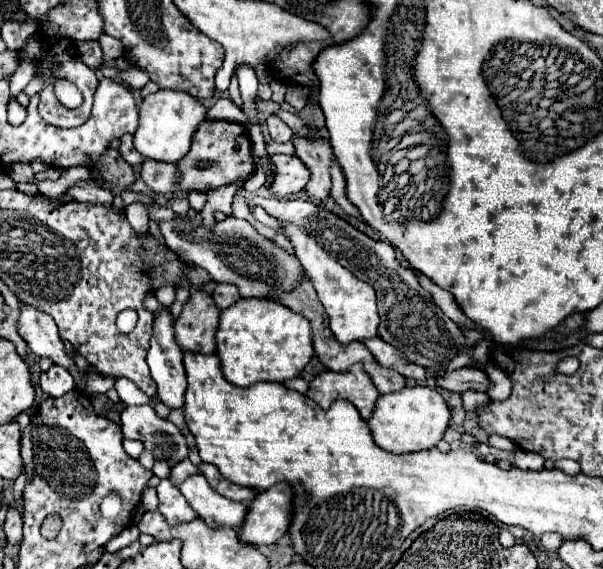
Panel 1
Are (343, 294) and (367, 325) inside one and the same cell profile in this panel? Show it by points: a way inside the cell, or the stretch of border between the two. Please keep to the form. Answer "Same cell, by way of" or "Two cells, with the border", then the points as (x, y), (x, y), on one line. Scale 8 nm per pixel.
Same cell, by way of (348, 313)

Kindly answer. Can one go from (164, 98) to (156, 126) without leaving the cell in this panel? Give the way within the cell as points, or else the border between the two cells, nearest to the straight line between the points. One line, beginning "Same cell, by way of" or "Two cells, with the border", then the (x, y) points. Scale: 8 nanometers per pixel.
Same cell, by way of (166, 111)

